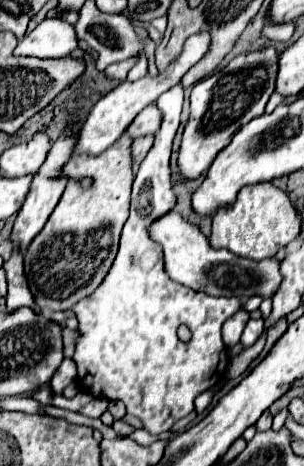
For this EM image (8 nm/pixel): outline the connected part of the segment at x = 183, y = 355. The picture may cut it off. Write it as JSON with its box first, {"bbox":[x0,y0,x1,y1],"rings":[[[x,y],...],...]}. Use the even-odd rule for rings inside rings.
{"bbox":[72,85,242,435],"rings":[[[182,85],[172,87],[170,91],[162,93],[156,101],[158,109],[164,113],[164,121],[160,131],[156,133],[154,147],[142,161],[134,185],[132,185],[132,203],[130,203],[130,217],[122,229],[120,237],[120,249],[118,255],[104,277],[104,283],[92,293],[92,297],[82,299],[72,307],[76,319],[78,319],[78,331],[80,337],[76,339],[76,351],[74,351],[74,363],[78,367],[78,385],[80,389],[92,393],[94,397],[104,397],[108,401],[122,401],[126,405],[128,415],[138,417],[144,423],[144,429],[152,435],[168,431],[178,419],[186,417],[194,411],[194,399],[210,389],[212,385],[222,381],[222,375],[228,367],[228,351],[222,343],[222,325],[228,317],[232,317],[236,311],[240,311],[242,301],[236,297],[210,297],[206,293],[192,291],[190,287],[184,287],[168,277],[164,271],[164,255],[160,251],[160,245],[156,245],[154,239],[148,235],[148,223],[154,223],[160,219],[160,215],[166,215],[176,205],[176,195],[172,191],[170,181],[170,149],[172,139],[180,125],[180,111],[182,111],[182,99],[184,91]],[[180,325],[188,325],[192,331],[192,341],[182,343],[176,335]]]}

